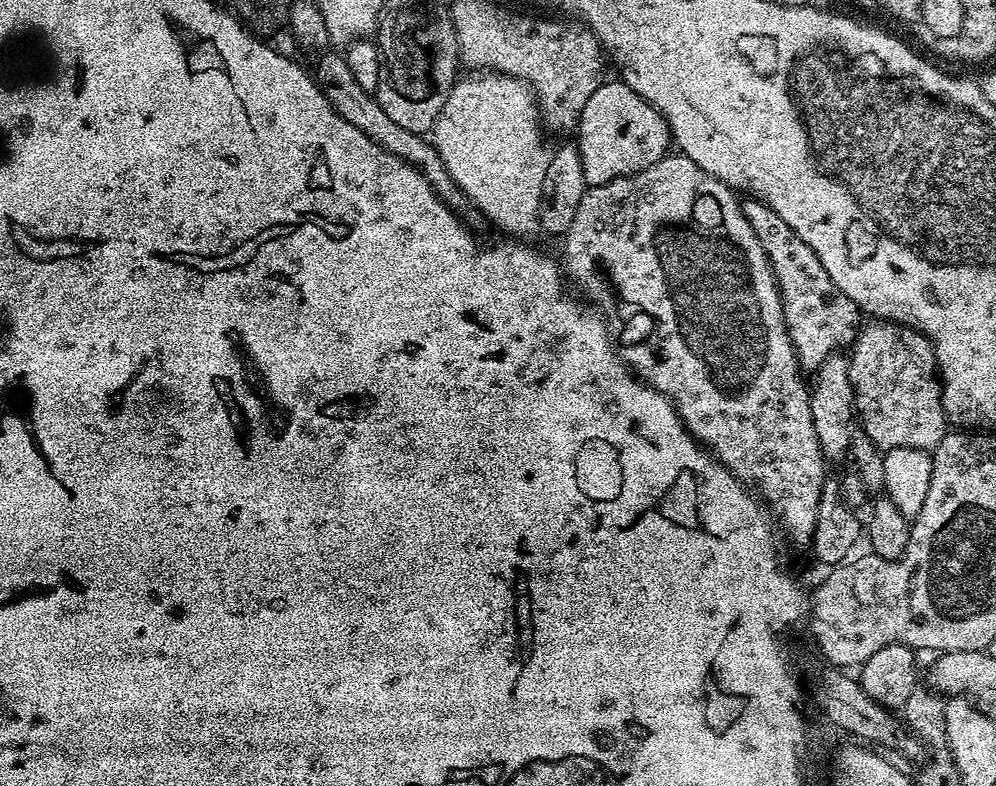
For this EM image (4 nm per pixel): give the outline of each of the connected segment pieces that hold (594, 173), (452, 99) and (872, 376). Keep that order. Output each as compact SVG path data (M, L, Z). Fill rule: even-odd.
M605 82L590 94L590 102L586 102L586 110L582 110L580 127L578 129L578 147L582 158L582 174L585 185L602 186L611 180L617 180L623 176L633 176L658 162L670 152L670 133L668 124L664 121L664 115L657 108L650 106L630 86L622 82Z
M480 72L472 75L472 78L464 77L459 79L452 88L446 105L443 106L441 114L435 120L435 126L430 134L431 143L436 147L436 152L442 158L443 165L446 166L447 173L454 178L455 184L463 190L465 197L470 204L474 204L496 227L500 228L505 235L512 238L532 238L528 236L539 233L540 206L542 196L542 185L545 182L547 167L551 149L546 148L542 134L544 130L539 113L539 104L536 103L536 97L533 95L531 88L524 80L520 80L507 73Z
M872 320L857 333L849 362L860 428L876 447L884 452L896 448L933 451L948 431L948 423L943 385L929 340L904 324Z

